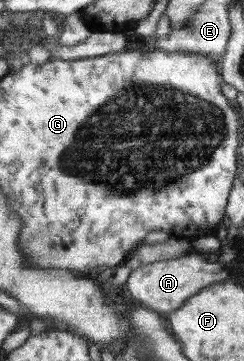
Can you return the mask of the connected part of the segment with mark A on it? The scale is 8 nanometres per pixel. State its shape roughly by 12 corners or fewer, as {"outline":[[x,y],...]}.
{"outline":[[202,251],[132,270],[123,287],[167,315],[228,268]]}

